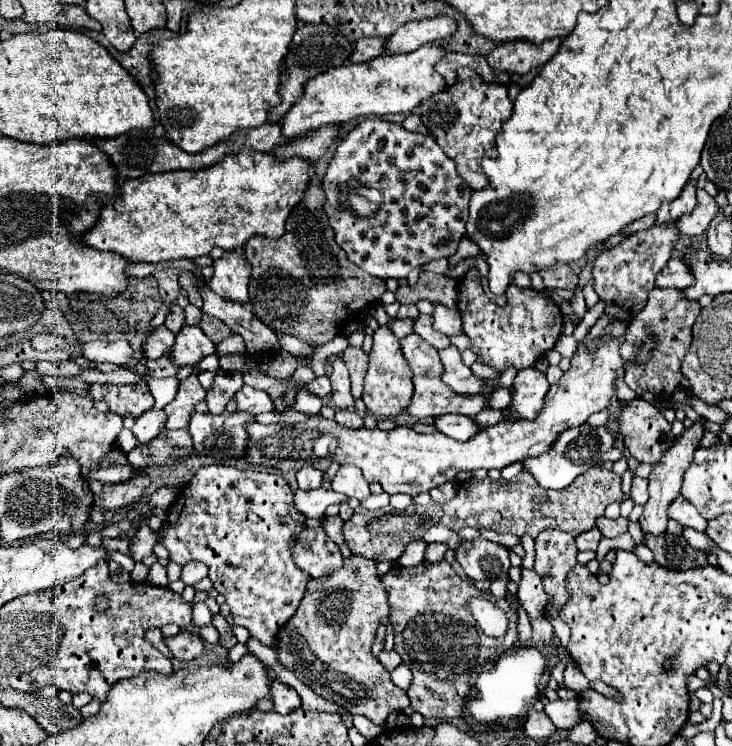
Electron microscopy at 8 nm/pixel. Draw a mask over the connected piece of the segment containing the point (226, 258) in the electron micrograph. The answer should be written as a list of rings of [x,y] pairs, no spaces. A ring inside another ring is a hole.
[[[230,251],[214,261],[214,277],[208,281],[208,287],[220,297],[246,305],[248,281],[250,281],[250,267],[246,259],[238,251]]]

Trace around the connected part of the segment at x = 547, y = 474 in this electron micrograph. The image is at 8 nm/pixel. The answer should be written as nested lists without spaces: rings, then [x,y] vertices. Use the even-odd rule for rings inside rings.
[[[584,423],[584,425],[578,425],[578,427],[562,433],[550,453],[540,455],[540,457],[524,459],[524,469],[530,471],[536,477],[540,487],[544,487],[544,489],[564,489],[566,485],[570,485],[574,481],[574,477],[578,477],[578,475],[586,473],[590,467],[598,465],[602,453],[610,451],[616,445],[616,441],[618,441],[618,437],[608,427],[604,427],[604,425],[590,427],[588,423]]]

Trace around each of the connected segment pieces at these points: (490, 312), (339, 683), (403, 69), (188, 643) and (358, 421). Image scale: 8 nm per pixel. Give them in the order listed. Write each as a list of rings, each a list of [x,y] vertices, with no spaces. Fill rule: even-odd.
[[[476,267],[458,281],[458,311],[464,321],[464,333],[472,339],[472,351],[478,355],[478,361],[500,373],[508,367],[532,367],[540,355],[554,347],[564,323],[560,307],[546,293],[534,289],[510,285],[506,289],[506,305],[496,305],[484,293]]]
[[[352,555],[344,559],[344,567],[334,571],[332,575],[308,581],[306,595],[298,611],[278,635],[278,659],[286,669],[294,671],[304,685],[314,689],[324,699],[334,703],[348,703],[352,715],[364,715],[374,723],[382,725],[388,713],[402,711],[410,705],[406,691],[392,683],[390,671],[386,671],[386,667],[370,651],[376,629],[382,619],[388,617],[388,611],[390,605],[386,601],[386,589],[382,587],[382,579],[376,573],[376,563],[372,559]]]
[[[434,41],[418,47],[412,53],[400,55],[380,55],[364,63],[350,63],[344,67],[334,67],[314,79],[304,87],[302,99],[298,99],[286,117],[280,121],[282,133],[288,139],[304,137],[310,129],[328,123],[346,123],[356,117],[384,117],[390,113],[410,113],[430,95],[444,91],[448,85],[444,77],[438,75],[434,65],[442,55],[446,55],[446,43]]]
[[[180,631],[176,637],[168,639],[168,649],[172,651],[172,655],[176,659],[192,661],[202,653],[204,641],[198,635],[190,633],[190,631]]]
[[[338,411],[334,419],[336,419],[340,425],[348,427],[348,429],[362,429],[362,427],[364,427],[362,417],[360,417],[358,413],[354,413],[354,411]]]

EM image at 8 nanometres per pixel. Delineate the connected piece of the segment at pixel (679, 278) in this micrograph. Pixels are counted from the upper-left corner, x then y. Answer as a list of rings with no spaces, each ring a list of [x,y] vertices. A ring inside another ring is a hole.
[[[670,259],[666,267],[656,277],[656,287],[678,287],[686,289],[694,283],[694,275],[690,275],[690,263],[686,259]]]

